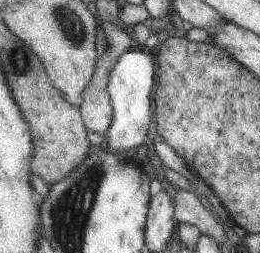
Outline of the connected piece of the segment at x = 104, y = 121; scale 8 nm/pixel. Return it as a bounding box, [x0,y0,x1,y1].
[81,21,139,133]

